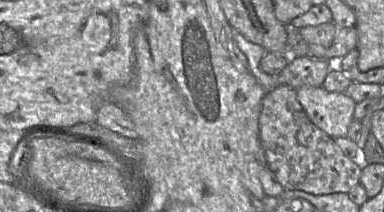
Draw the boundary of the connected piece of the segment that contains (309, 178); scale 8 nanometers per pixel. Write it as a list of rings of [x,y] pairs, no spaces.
[[[280,85],[266,93],[259,128],[267,167],[285,190],[300,190],[312,195],[348,194],[360,184],[362,161],[346,157],[334,139],[309,120],[297,99],[296,89]]]

